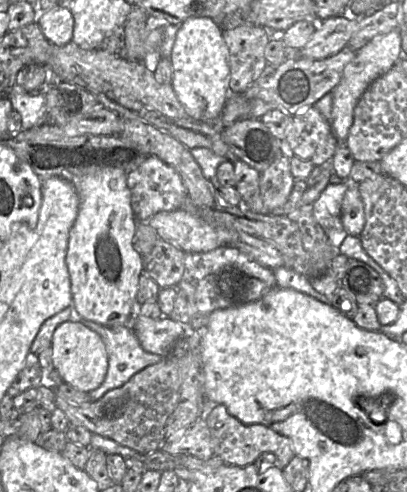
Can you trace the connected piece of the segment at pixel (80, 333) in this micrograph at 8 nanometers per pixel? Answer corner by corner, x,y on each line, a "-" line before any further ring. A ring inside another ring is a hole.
68,320
60,324
53,333
52,361
63,381
83,392
97,388
106,376
108,355
101,337
79,321

